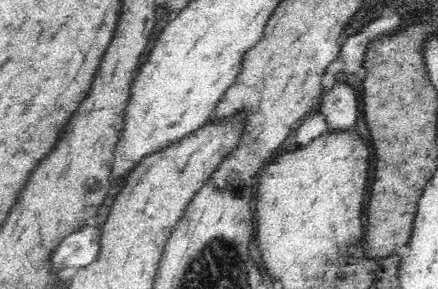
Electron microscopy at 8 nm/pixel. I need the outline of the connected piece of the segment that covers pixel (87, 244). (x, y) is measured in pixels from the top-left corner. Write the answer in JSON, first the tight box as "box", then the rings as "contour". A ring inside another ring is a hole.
{"box":[55,222,103,268],"contour":[[[94,222],[67,236],[55,250],[55,262],[60,268],[84,268],[100,258],[103,245],[103,229]]]}

